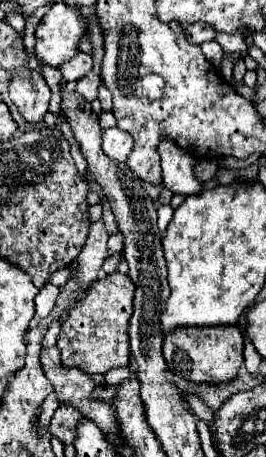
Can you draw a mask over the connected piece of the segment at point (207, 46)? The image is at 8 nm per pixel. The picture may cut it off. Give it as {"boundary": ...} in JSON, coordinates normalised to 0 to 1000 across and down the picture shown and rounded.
{"boundary":[[[793,88],[793,92],[771,92],[763,101],[756,101],[756,109],[763,109],[763,118],[771,118],[771,127],[801,140],[801,144],[823,144],[823,131],[846,123],[846,114],[838,114],[838,105],[808,92],[808,88]]]}

